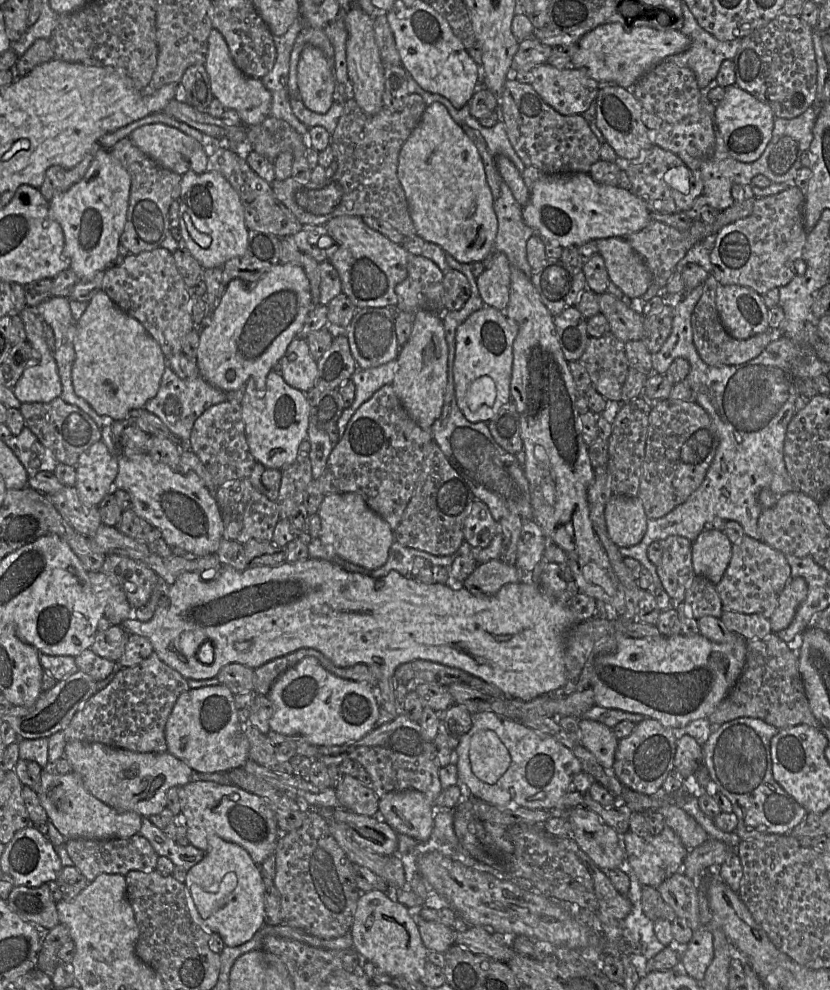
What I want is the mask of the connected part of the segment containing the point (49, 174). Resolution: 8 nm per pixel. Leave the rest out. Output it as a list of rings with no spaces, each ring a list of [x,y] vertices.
[[[94,150],[87,153],[83,160],[71,169],[58,165],[50,166],[46,172],[39,190],[43,197],[50,202],[56,195],[70,189],[86,174],[94,157]]]

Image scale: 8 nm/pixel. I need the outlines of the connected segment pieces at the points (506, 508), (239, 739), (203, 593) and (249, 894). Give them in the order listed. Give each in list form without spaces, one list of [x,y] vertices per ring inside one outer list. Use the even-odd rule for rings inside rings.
[[[477,285],[475,286],[476,288],[470,287],[471,295],[460,310],[447,310],[442,315],[445,338],[448,345],[447,384],[444,393],[442,412],[431,426],[430,431],[434,441],[444,453],[451,466],[464,478],[474,496],[487,505],[495,521],[499,522],[503,517],[509,514],[516,514],[523,520],[531,520],[533,519],[533,509],[530,501],[529,483],[516,455],[507,452],[495,441],[488,429],[487,422],[471,422],[467,420],[456,401],[453,375],[456,352],[456,330],[471,314],[485,307],[485,303],[479,294],[478,287]]]
[[[217,684],[189,688],[177,698],[165,725],[167,751],[197,773],[227,773],[250,760],[244,724],[237,716],[234,694]]]
[[[313,558],[294,563],[284,562],[278,566],[248,567],[242,571],[236,570],[230,565],[222,565],[218,571],[216,572],[216,578],[211,581],[204,581],[201,578],[201,573],[198,572],[187,571],[180,574],[173,584],[166,586],[165,594],[150,620],[141,622],[129,617],[120,624],[128,635],[137,634],[147,638],[153,647],[153,652],[158,658],[167,666],[180,673],[185,679],[205,680],[216,678],[219,671],[231,663],[238,663],[256,669],[273,659],[285,656],[300,648],[313,648],[321,652],[339,667],[350,667],[356,664],[369,666],[378,681],[378,685],[374,689],[380,699],[380,707],[385,708],[389,712],[396,712],[399,709],[394,694],[394,686],[397,684],[397,681],[393,677],[395,669],[399,665],[413,660],[427,660],[463,670],[494,685],[506,698],[518,699],[524,702],[529,702],[545,694],[558,694],[566,683],[566,640],[569,632],[577,622],[568,607],[561,606],[555,598],[544,594],[540,587],[527,579],[527,575],[520,582],[503,586],[495,595],[476,596],[463,588],[459,583],[422,583],[412,577],[403,576],[395,570],[390,571],[385,576],[374,578],[362,573],[349,572],[327,560]],[[204,642],[211,642],[214,650],[214,660],[211,664],[203,664],[197,660],[197,652]]]
[[[218,835],[208,836],[209,848],[203,859],[187,871],[185,884],[203,923],[221,936],[226,946],[237,947],[253,938],[265,925],[264,881],[261,867],[239,844],[226,841]]]

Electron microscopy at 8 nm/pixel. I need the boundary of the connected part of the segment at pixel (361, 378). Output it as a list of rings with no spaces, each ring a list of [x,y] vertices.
[[[393,359],[383,365],[369,369],[357,369],[351,376],[355,385],[355,398],[353,404],[345,408],[337,421],[337,430],[341,435],[345,431],[353,414],[358,408],[381,387],[391,384],[397,371],[398,363]]]

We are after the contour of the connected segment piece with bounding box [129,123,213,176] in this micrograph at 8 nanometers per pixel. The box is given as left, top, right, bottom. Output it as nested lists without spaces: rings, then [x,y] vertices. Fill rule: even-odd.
[[[152,123],[134,130],[129,138],[137,148],[158,165],[181,176],[188,171],[198,174],[207,171],[208,149],[213,148],[213,144],[200,143],[176,128]]]

